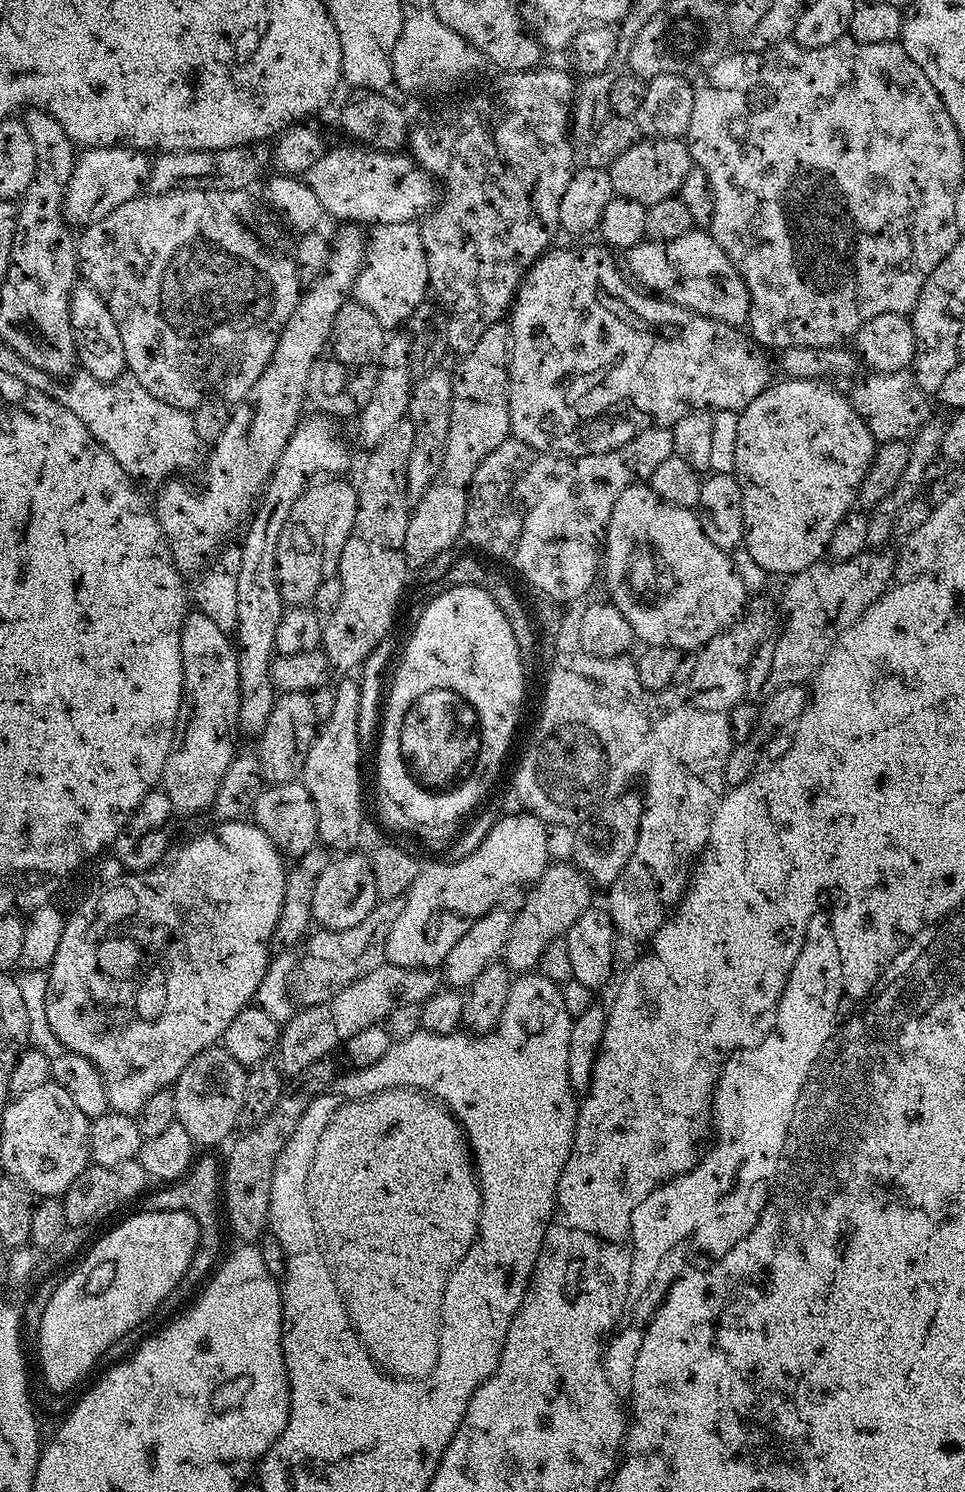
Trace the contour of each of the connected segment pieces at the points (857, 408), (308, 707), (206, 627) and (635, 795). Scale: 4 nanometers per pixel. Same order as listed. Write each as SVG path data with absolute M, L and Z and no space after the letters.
M869 371L865 380L857 379L850 391L852 409L866 422L869 437L873 441L886 440L911 441L916 431L933 415L928 405L929 393L923 392L918 386L911 371L874 372Z
M280 692L274 702L274 710L270 710L270 718L266 726L260 731L258 737L258 755L260 758L260 772L264 775L265 781L269 785L274 784L291 784L299 781L304 775L306 766L306 754L310 754L310 746L314 742L318 731L318 721L314 714L312 698L306 692Z
M192 610L184 620L184 629L182 630L182 670L184 671L184 693L182 694L182 702L178 710L178 722L176 723L176 736L172 739L172 749L166 758L166 766L164 767L164 775L162 777L162 791L170 798L173 809L177 813L185 812L186 815L192 816L195 812L207 813L212 807L214 798L218 794L218 786L222 786L222 778L226 778L226 770L230 770L230 762L238 754L236 748L236 736L241 735L240 730L240 675L238 674L238 658L237 647L233 637L227 632L218 630L218 625L206 618L206 614Z
M629 790L615 796L587 820L575 825L572 836L571 863L583 872L593 885L611 886L622 874L626 862L630 862L630 854L634 854L634 846L640 837L640 822L644 816L644 797L639 791Z

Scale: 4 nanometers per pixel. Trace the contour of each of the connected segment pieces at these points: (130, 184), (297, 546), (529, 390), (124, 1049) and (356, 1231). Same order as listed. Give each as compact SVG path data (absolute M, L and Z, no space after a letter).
M117 146L114 148L90 148L81 151L76 158L74 174L68 183L64 199L64 218L69 225L83 230L94 222L106 218L110 210L118 210L122 202L141 195L148 183L150 160L141 149Z
M328 478L323 482L309 483L298 498L298 502L290 506L290 518L286 518L286 526L282 526L282 538L278 538L276 555L276 577L285 605L311 605L322 582L337 575L342 558L342 546L346 546L346 538L350 538L350 530L354 530L354 514L358 514L356 490L357 485L347 484L344 478Z
M595 243L588 244L585 248L553 247L533 262L532 267L524 273L519 288L516 289L516 299L513 300L510 309L512 353L508 363L508 405L512 423L511 435L515 439L526 442L531 448L536 449L537 453L556 454L560 448L573 448L574 430L579 422L585 417L589 418L596 413L604 412L605 409L611 409L612 412L625 411L627 415L636 417L642 426L672 428L680 418L692 412L708 411L713 414L718 411L734 411L739 413L746 406L750 406L750 402L754 402L754 398L758 398L758 394L762 394L768 389L768 385L773 383L774 364L773 361L772 364L768 361L769 353L755 340L745 335L739 327L718 322L714 318L678 306L673 300L641 290L625 275L622 268L620 273L620 268L612 257L615 255L603 243Z
M247 819L242 820L225 820L216 822L211 825L213 828L209 832L204 832L201 836L196 836L180 853L176 856L173 864L165 863L163 866L157 866L147 872L128 872L120 874L116 881L109 888L104 888L101 892L96 892L93 896L88 896L70 915L65 919L64 929L62 930L62 942L58 942L58 954L54 954L54 962L46 970L49 976L49 990L46 994L46 1018L49 1019L50 1029L57 1036L58 1042L64 1045L69 1052L77 1052L86 1058L90 1058L90 1062L96 1064L96 1069L102 1074L104 1085L106 1086L106 1094L108 1095L108 1107L113 1112L121 1112L127 1116L135 1116L137 1112L142 1110L142 1106L146 1102L146 1098L150 1098L150 1094L154 1094L158 1090L175 1085L176 1079L182 1074L182 1070L190 1062L190 1058L194 1058L194 1054L198 1054L203 1048L213 1047L223 1037L226 1026L230 1026L230 1022L234 1022L234 1018L238 1018L238 1014L243 1008L249 1007L255 1001L256 991L261 985L264 975L268 970L270 957L274 952L274 937L276 935L276 927L278 926L278 918L282 914L282 900L284 891L286 890L286 880L288 874L286 871L286 857L279 848L276 847L274 841L263 832L254 822Z
M386 1088L382 1092L376 1092L373 1096L366 1096L362 1100L350 1100L341 1103L336 1109L335 1114L330 1118L326 1130L322 1130L322 1138L318 1138L318 1150L314 1154L314 1162L308 1171L308 1204L312 1208L312 1219L316 1221L316 1229L320 1232L322 1247L327 1255L328 1263L332 1269L332 1277L336 1279L336 1284L340 1287L340 1293L344 1299L344 1306L348 1310L348 1317L352 1320L352 1326L356 1329L359 1339L362 1341L362 1348L372 1355L372 1360L379 1366L389 1377L399 1378L402 1380L425 1380L434 1370L438 1362L438 1338L440 1337L440 1307L442 1298L446 1290L446 1282L450 1274L456 1268L456 1264L470 1250L470 1246L476 1240L476 1231L480 1221L480 1182L474 1167L474 1157L468 1147L467 1139L464 1135L463 1128L460 1127L459 1120L433 1097L425 1094L423 1091L415 1088Z

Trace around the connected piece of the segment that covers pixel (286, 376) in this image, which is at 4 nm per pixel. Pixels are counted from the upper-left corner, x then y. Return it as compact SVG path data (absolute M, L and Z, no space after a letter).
M344 222L336 233L331 233L330 258L326 262L326 270L317 280L311 281L303 289L298 306L294 306L294 314L286 322L278 342L274 346L274 354L268 365L262 370L258 382L250 386L250 390L241 400L235 401L222 434L211 445L212 453L203 461L204 484L183 484L183 479L169 478L159 485L160 493L154 500L154 511L158 518L158 526L162 526L162 534L168 539L176 569L181 574L199 574L215 561L224 551L232 535L241 531L242 525L252 516L258 501L278 466L278 458L282 458L282 450L286 450L286 442L294 434L296 425L302 419L300 407L306 404L308 379L314 362L328 345L328 339L334 326L334 318L344 304L349 303L359 272L364 266L366 232L361 225Z

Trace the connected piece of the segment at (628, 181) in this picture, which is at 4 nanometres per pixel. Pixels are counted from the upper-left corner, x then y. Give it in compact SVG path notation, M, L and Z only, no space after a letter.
M641 138L634 146L630 146L630 150L625 150L619 158L614 158L614 162L607 168L607 171L610 174L610 186L615 195L622 198L634 198L634 202L642 202L647 206L654 202L662 202L662 198L677 195L682 186L682 178L686 178L686 174L692 167L694 167L692 156L683 139Z

